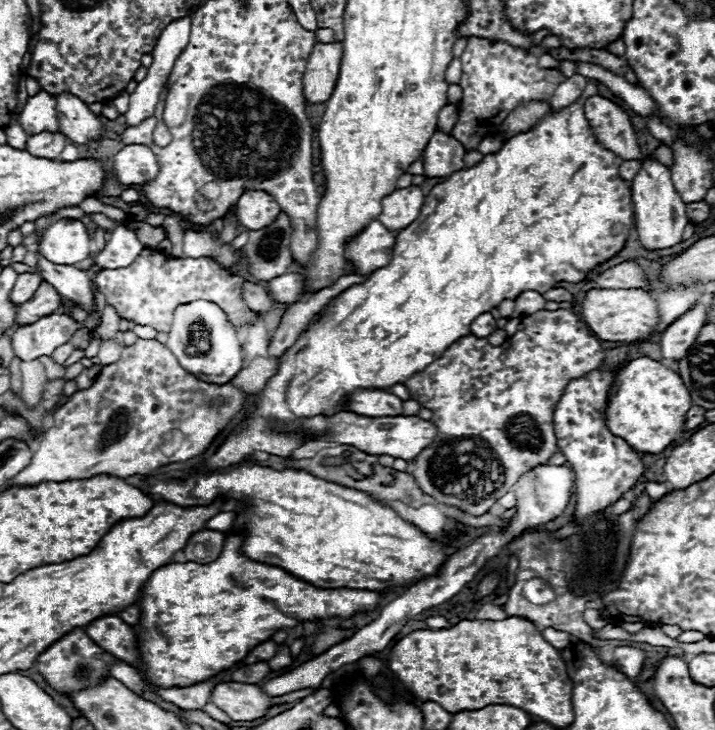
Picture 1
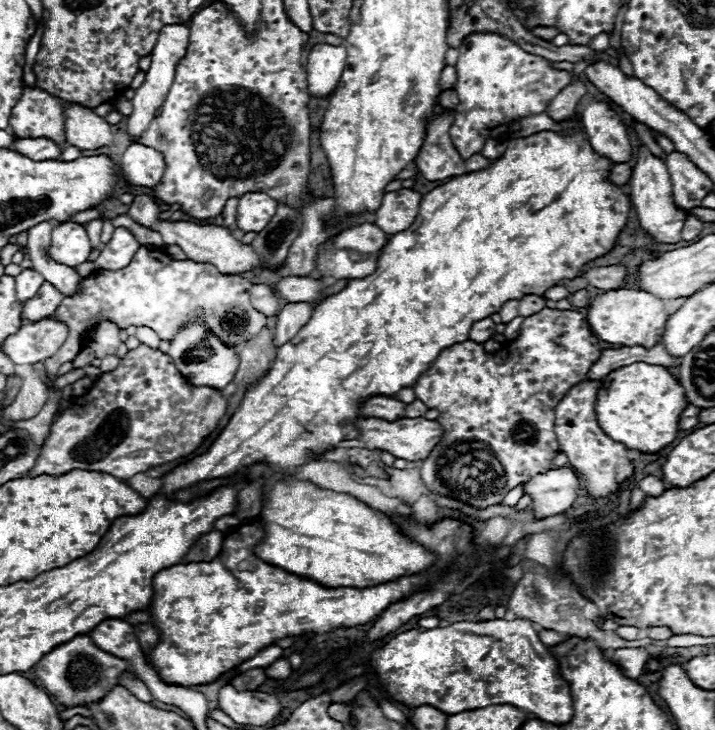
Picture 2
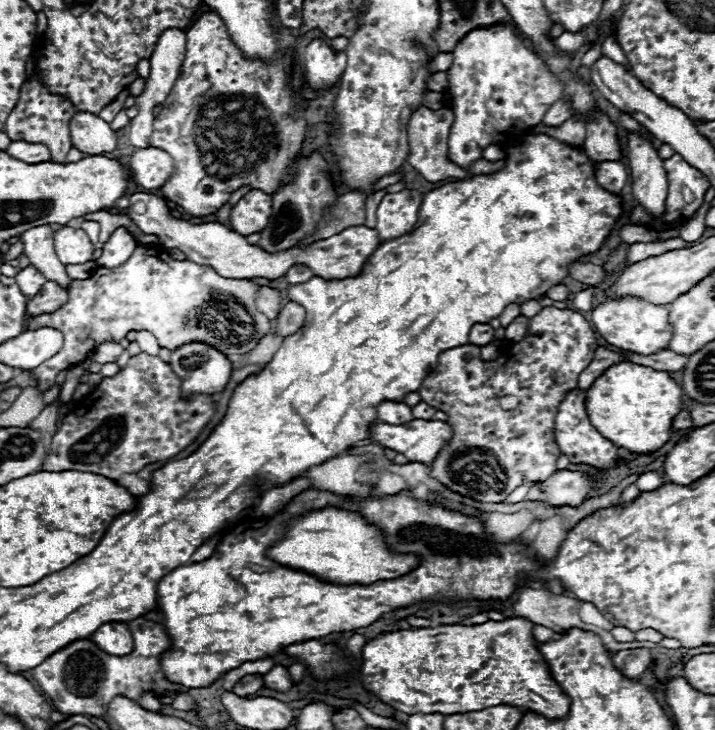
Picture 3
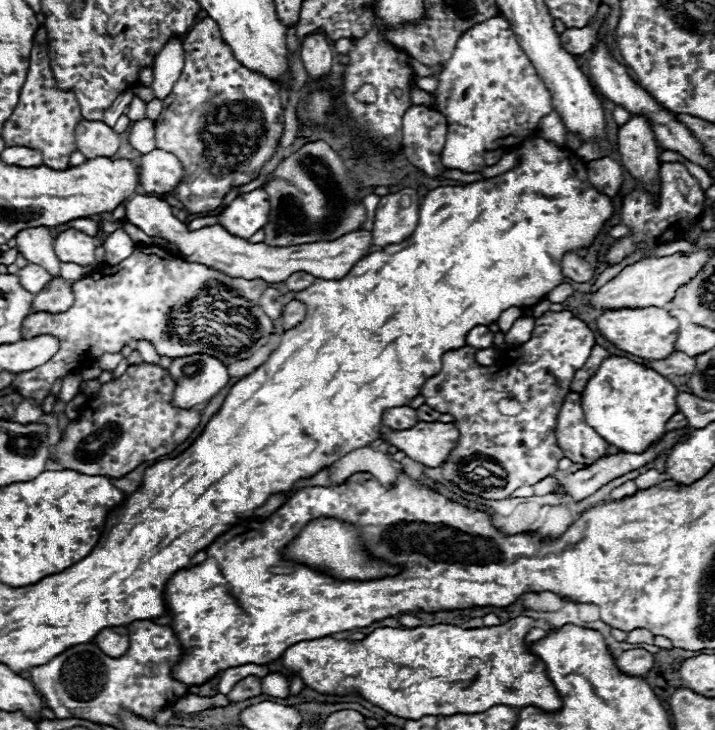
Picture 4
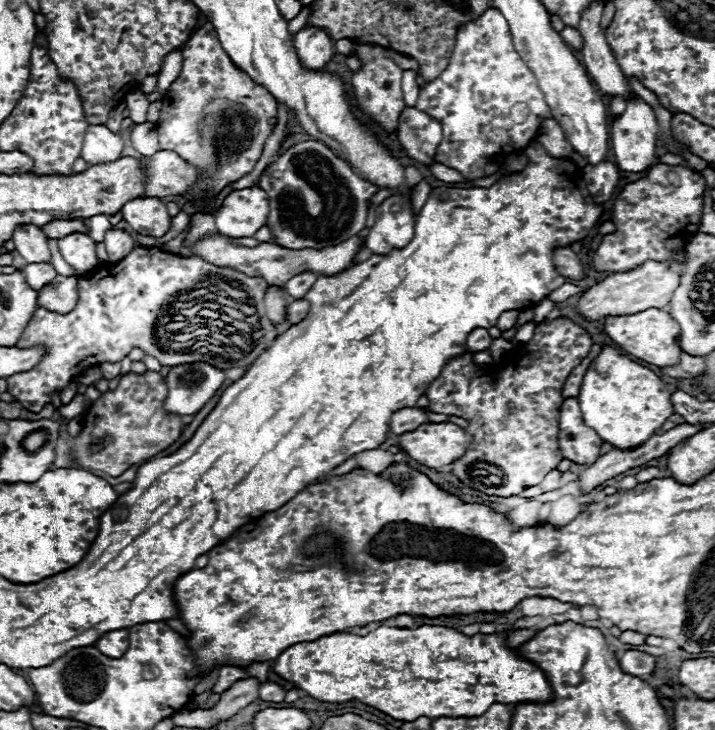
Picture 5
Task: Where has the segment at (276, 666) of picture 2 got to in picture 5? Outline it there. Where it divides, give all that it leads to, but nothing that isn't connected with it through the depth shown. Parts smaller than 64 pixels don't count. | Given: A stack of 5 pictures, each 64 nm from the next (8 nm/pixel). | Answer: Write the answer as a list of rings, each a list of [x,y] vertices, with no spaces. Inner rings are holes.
[[[264,682],[260,686],[260,698],[266,700],[266,702],[282,702],[286,696],[286,690],[284,686],[280,686],[278,682]]]

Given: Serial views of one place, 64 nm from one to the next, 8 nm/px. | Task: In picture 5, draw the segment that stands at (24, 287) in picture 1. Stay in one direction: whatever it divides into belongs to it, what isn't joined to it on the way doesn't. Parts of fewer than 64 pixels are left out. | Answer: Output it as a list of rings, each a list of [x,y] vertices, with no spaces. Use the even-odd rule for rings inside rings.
[[[28,264],[24,268],[24,274],[26,274],[26,282],[30,284],[32,290],[40,292],[46,284],[50,284],[58,274],[54,272],[54,266],[52,264]]]

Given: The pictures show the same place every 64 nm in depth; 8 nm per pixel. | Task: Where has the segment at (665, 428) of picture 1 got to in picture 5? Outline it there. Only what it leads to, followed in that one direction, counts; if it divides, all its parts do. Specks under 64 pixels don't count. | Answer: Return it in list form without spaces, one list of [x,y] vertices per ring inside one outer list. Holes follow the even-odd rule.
[[[604,346],[602,354],[590,364],[584,376],[578,404],[586,426],[594,428],[604,442],[610,442],[620,450],[634,450],[642,442],[650,440],[666,418],[674,414],[670,396],[672,386],[658,374],[618,354],[614,348]]]

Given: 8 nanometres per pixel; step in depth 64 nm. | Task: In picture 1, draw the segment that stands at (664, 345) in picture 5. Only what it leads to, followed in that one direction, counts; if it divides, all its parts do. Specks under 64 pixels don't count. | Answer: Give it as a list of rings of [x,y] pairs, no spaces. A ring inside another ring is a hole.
[[[592,288],[580,300],[582,320],[600,338],[610,342],[634,342],[646,338],[658,322],[656,298],[644,294],[642,290],[612,290],[612,288]]]

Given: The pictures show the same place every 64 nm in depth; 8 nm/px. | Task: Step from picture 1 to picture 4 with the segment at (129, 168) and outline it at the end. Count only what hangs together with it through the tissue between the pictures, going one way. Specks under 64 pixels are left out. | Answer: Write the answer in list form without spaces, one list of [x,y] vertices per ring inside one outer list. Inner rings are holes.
[[[154,148],[150,154],[140,154],[138,180],[146,194],[166,194],[182,178],[180,160],[164,150]]]

